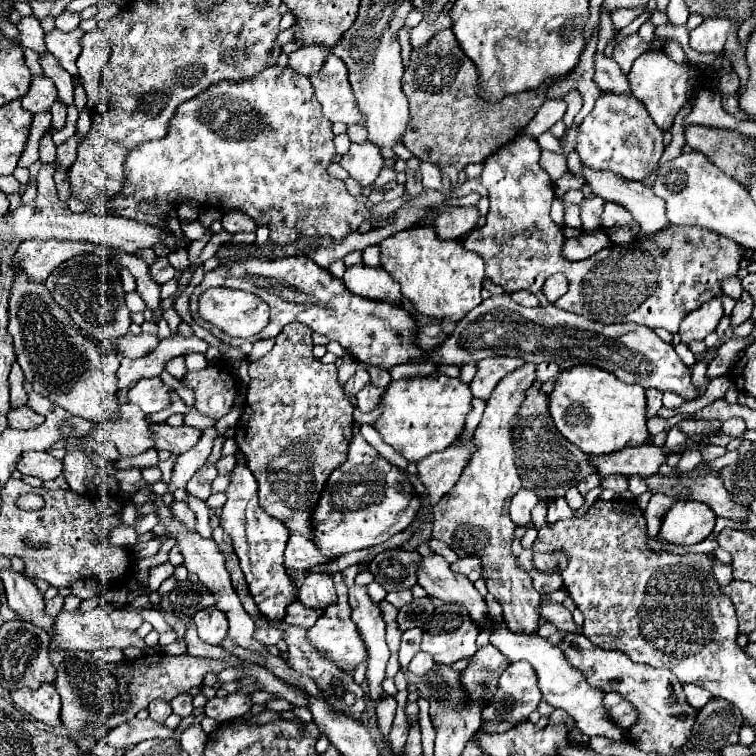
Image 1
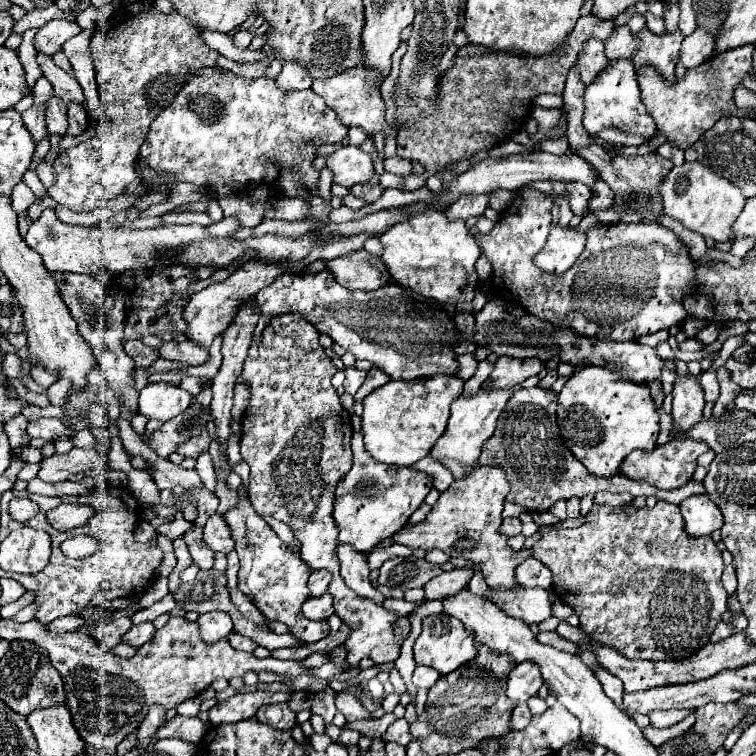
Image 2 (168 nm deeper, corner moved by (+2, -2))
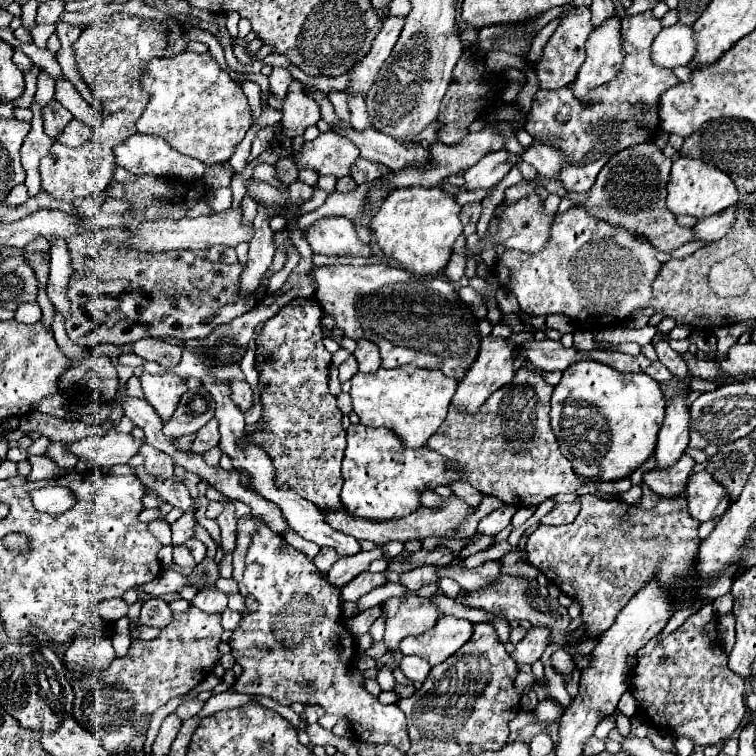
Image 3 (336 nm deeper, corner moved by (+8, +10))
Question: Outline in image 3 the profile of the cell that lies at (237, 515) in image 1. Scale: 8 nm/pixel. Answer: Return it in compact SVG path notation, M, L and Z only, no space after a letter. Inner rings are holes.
M250 516L250 518L242 518L238 522L238 538L236 538L236 550L234 550L234 576L238 582L238 590L246 600L246 618L240 620L238 628L232 632L230 636L230 648L232 648L232 656L236 658L236 662L242 666L242 674L238 676L238 680L230 686L230 690L234 692L242 692L242 694L262 694L262 696L270 696L272 700L290 706L292 702L300 702L304 706L308 704L320 704L326 714L338 714L338 716L346 716L352 724L352 732L354 732L354 740L358 742L372 742L372 744L392 744L396 746L400 752L408 752L410 748L410 738L406 732L406 716L398 706L384 706L378 702L378 698L374 698L366 688L364 688L364 676L360 674L352 674L350 670L350 654L354 654L354 636L348 632L344 620L342 620L342 612L340 612L340 590L334 588L332 584L326 584L326 578L318 572L318 568L314 568L314 562L310 558L306 558L302 552L298 552L294 546L290 546L282 536L274 534L262 520Z

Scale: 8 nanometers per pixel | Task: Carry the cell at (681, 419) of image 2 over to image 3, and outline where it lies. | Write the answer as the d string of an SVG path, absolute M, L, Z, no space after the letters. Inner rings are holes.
M678 392L668 404L666 420L658 434L658 446L654 452L656 468L670 468L688 446L688 430L690 430L690 410L686 408L688 392Z

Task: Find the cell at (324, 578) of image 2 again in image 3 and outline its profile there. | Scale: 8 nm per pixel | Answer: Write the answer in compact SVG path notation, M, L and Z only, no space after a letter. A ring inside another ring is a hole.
M322 548L320 554L314 558L314 564L318 566L318 570L320 570L322 574L326 574L338 558L340 558L340 556L334 552L334 548Z

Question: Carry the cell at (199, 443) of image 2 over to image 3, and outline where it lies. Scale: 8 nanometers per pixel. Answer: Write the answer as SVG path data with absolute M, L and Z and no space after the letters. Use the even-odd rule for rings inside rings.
M210 420L206 424L206 428L200 428L196 432L196 440L192 442L190 450L196 454L206 454L210 448L220 444L220 436L218 436L218 420Z

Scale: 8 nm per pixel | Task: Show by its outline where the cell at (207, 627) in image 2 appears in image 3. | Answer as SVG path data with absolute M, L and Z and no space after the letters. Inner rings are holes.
M206 588L198 592L190 604L206 614L222 614L226 610L226 602L228 598L224 592L218 592L218 588Z

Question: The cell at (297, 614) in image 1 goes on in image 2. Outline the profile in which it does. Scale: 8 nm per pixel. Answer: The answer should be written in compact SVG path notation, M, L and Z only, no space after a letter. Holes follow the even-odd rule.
M324 592L320 598L308 598L302 606L302 614L308 620L326 620L328 616L334 614L332 596L328 592Z

